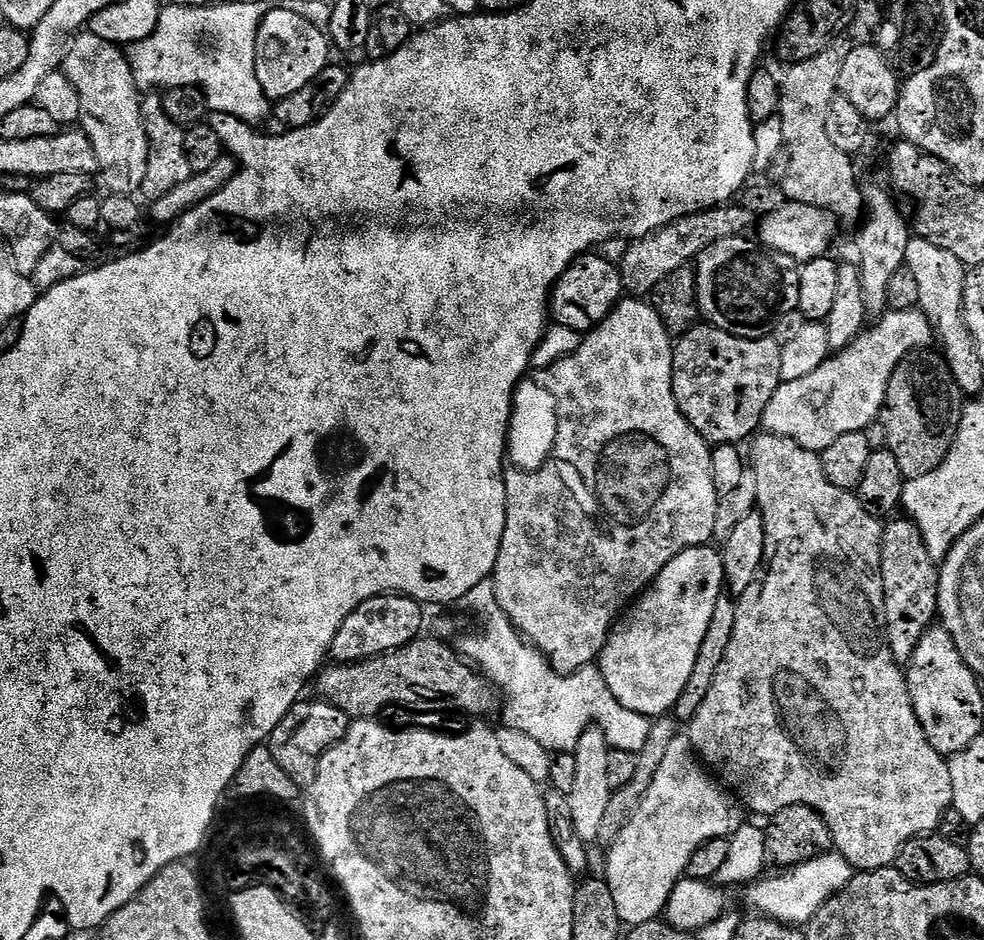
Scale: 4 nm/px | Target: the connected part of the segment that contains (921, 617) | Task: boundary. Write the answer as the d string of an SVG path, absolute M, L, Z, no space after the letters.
M892 518L883 525L884 541L882 542L882 586L884 587L884 601L886 602L886 622L884 628L888 632L888 641L890 642L890 650L894 654L897 664L904 666L912 659L914 650L918 646L920 639L926 635L928 629L937 623L938 613L936 607L938 606L938 586L940 585L940 569L934 562L934 558L930 558L930 550L926 550L926 542L922 540L922 534L918 530L918 526L914 521L907 518Z

